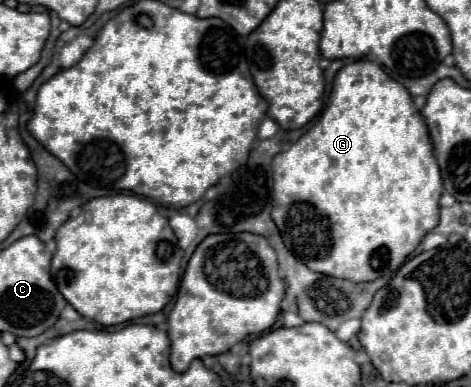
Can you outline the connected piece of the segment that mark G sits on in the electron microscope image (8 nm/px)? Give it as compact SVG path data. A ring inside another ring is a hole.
M368 59L355 60L349 65L345 65L343 69L339 69L339 73L335 75L335 81L333 81L329 103L321 111L315 125L297 143L293 143L287 151L277 153L273 157L273 221L275 221L277 229L281 231L281 235L285 237L285 245L311 271L339 277L339 279L349 279L355 283L373 281L373 279L381 277L383 273L395 273L405 263L405 259L415 251L415 247L425 237L425 233L437 225L441 191L443 191L441 173L439 173L437 159L433 155L433 147L429 141L429 131L427 131L427 125L423 121L423 115L413 105L409 91L401 83L391 79L377 63Z

